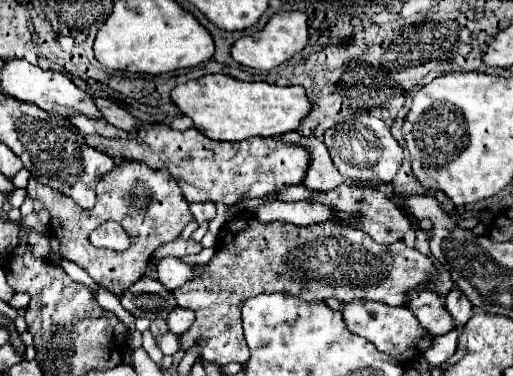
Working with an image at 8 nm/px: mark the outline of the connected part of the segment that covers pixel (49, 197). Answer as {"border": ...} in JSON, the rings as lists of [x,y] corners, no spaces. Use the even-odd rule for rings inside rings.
{"border":[[[123,161],[115,165],[109,175],[101,177],[101,185],[97,187],[97,203],[89,211],[77,207],[73,199],[61,195],[59,191],[53,191],[51,187],[45,187],[33,177],[29,179],[27,193],[33,199],[41,199],[49,209],[49,231],[59,239],[61,255],[83,267],[95,279],[95,283],[107,287],[117,297],[145,275],[145,267],[153,251],[159,245],[177,239],[185,225],[193,219],[187,199],[181,195],[181,189],[177,187],[177,181],[169,175],[169,171],[157,171],[137,161]],[[109,219],[117,221],[131,237],[127,251],[119,253],[111,249],[97,249],[89,243],[89,233]]]}

